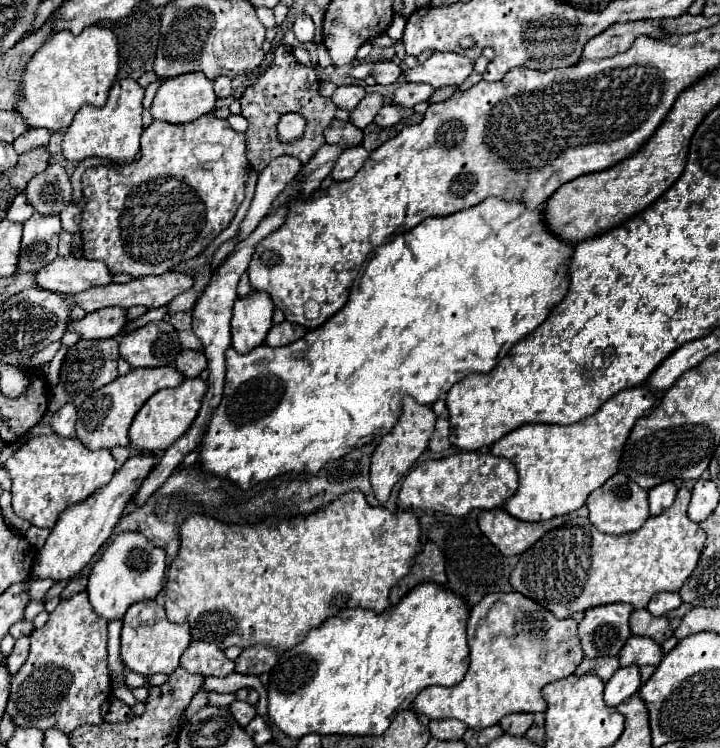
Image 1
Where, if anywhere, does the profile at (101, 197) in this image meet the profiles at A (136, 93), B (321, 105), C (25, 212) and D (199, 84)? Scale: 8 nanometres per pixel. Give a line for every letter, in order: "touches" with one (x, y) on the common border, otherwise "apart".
A: touches (139, 140)
B: touches (246, 150)
C: apart
D: touches (182, 122)

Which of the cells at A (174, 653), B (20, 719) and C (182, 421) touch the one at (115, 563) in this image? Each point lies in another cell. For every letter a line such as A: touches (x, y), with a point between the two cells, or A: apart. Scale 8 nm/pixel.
A: touches (135, 603)
B: touches (93, 609)
C: apart

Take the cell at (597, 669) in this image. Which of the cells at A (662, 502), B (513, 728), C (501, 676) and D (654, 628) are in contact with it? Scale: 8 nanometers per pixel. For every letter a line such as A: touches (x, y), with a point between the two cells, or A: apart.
A: apart
B: apart
C: touches (577, 665)
D: apart

